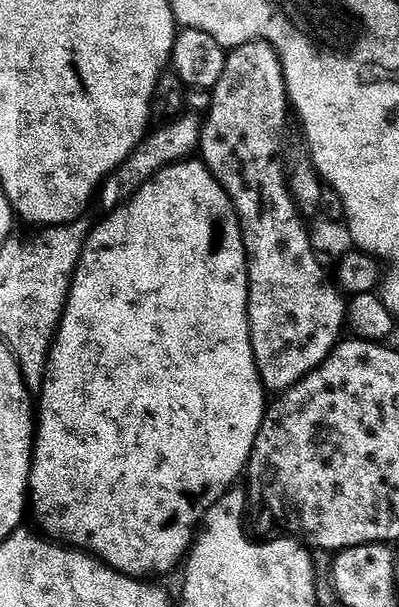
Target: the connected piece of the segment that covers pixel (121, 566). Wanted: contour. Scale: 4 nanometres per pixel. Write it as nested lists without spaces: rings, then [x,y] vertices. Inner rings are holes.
[[[185,160],[175,162],[172,166],[162,168],[150,179],[148,183],[136,193],[131,200],[111,211],[93,230],[85,237],[84,251],[80,254],[80,262],[76,265],[76,275],[72,278],[72,289],[68,291],[68,302],[64,305],[64,315],[60,321],[60,329],[56,331],[56,340],[52,343],[52,353],[48,355],[48,370],[45,372],[44,388],[38,394],[38,429],[34,434],[34,449],[32,451],[32,473],[30,475],[30,510],[36,513],[40,521],[39,529],[49,539],[55,540],[69,548],[83,550],[100,559],[109,568],[117,570],[127,577],[141,580],[152,580],[155,574],[168,574],[176,565],[187,559],[198,533],[198,527],[203,523],[204,515],[218,501],[222,495],[228,493],[237,485],[236,477],[245,473],[248,458],[252,455],[254,440],[260,431],[260,425],[264,419],[266,401],[266,387],[262,381],[262,375],[254,360],[252,351],[252,337],[248,327],[248,254],[244,251],[244,237],[240,231],[240,217],[236,215],[236,209],[232,207],[228,194],[220,187],[216,177],[208,170],[200,160]]]

